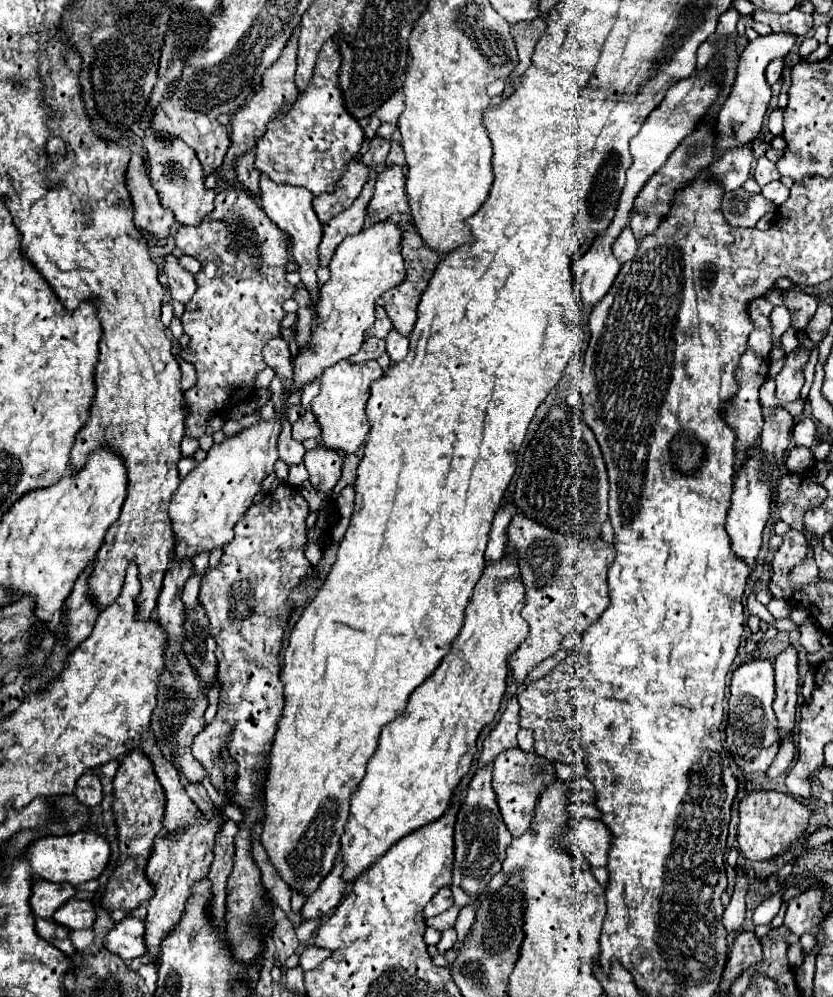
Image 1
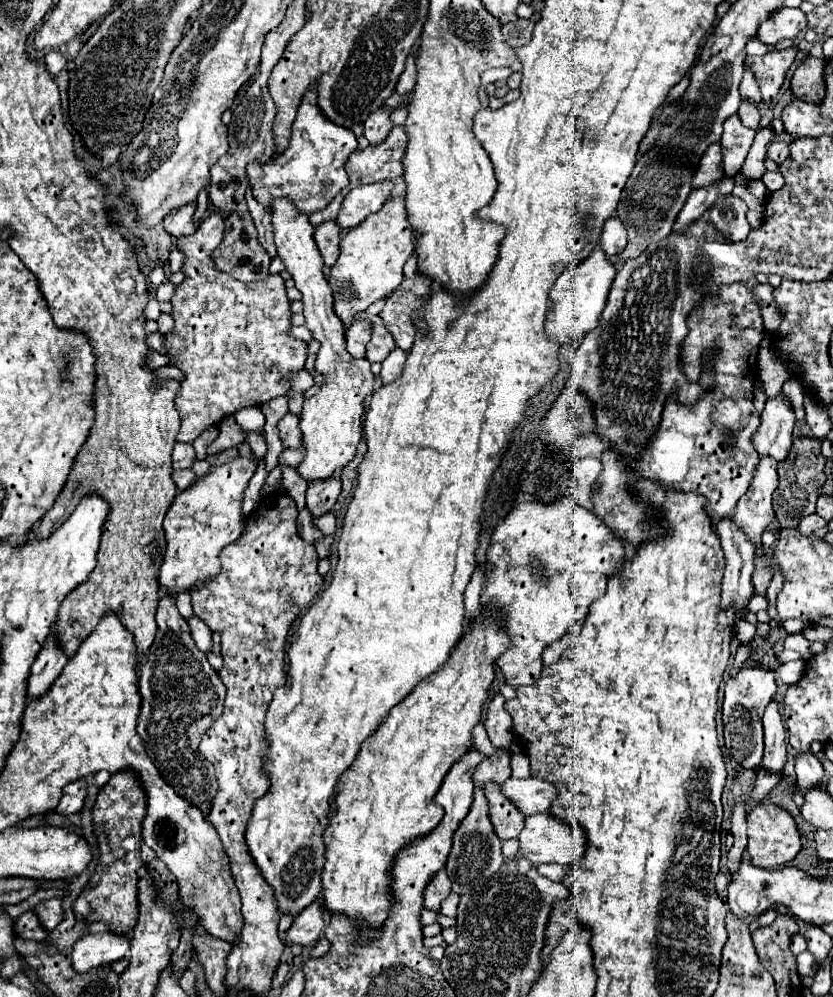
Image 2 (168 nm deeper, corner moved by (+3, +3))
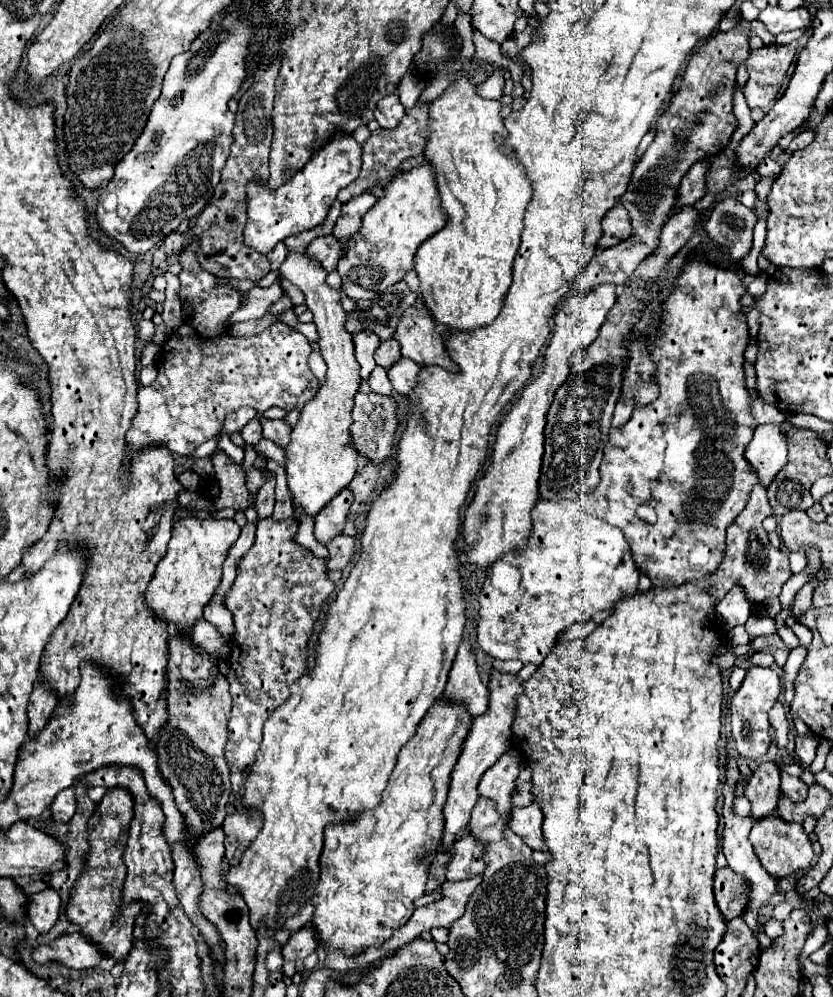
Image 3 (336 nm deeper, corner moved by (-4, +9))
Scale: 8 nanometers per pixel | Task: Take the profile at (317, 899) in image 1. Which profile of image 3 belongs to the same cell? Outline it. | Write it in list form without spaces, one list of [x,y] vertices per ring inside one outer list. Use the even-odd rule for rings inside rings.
[[[310,925],[302,927],[298,933],[294,931],[288,939],[288,943],[282,947],[284,959],[304,959],[306,955],[310,955],[314,949],[318,947],[316,943],[316,931],[312,931]]]

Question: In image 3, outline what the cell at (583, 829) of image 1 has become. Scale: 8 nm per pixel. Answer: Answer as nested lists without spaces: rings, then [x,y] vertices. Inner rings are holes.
[[[530,803],[528,807],[514,807],[512,809],[512,821],[508,823],[510,829],[524,839],[526,845],[530,845],[536,851],[546,851],[546,841],[542,833],[542,811],[536,803]]]

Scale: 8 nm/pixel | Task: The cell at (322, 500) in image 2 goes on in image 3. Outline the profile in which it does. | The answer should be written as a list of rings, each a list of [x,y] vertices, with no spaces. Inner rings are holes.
[[[346,487],[344,491],[340,491],[340,495],[336,495],[336,499],[332,499],[332,503],[328,503],[328,507],[324,507],[324,511],[320,511],[320,515],[316,515],[314,535],[320,543],[326,543],[334,535],[340,535],[352,501],[354,501],[354,495]]]

